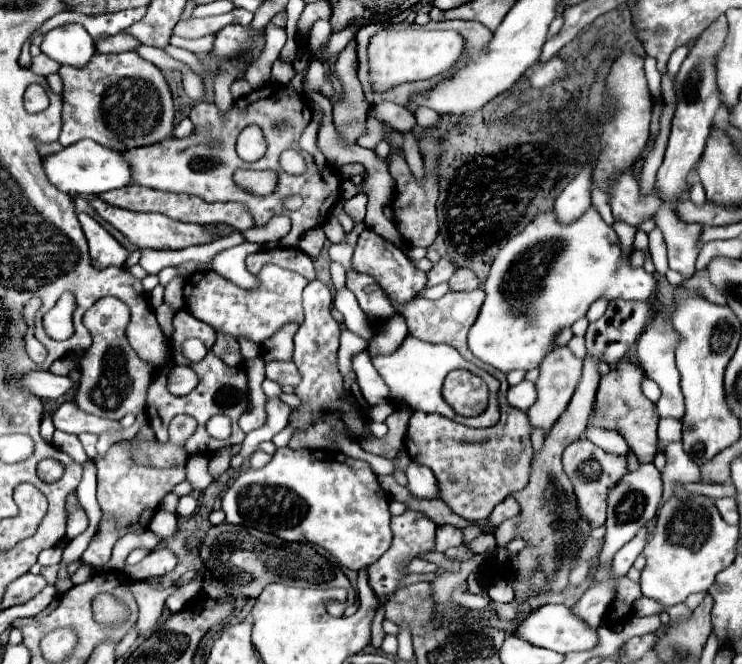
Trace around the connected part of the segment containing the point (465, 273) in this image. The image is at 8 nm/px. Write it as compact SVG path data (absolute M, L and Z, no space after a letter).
M456 269L454 277L448 281L450 291L474 291L480 287L480 279L470 269Z

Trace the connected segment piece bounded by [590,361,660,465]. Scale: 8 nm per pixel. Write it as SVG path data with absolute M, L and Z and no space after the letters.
M620 361L620 365L610 369L610 373L602 375L598 391L596 391L592 421L590 421L590 425L594 425L594 427L620 431L640 465L654 461L654 455L658 449L656 429L660 423L654 403L650 403L646 399L646 395L642 393L644 377L646 377L644 369L640 369L640 365L634 361Z

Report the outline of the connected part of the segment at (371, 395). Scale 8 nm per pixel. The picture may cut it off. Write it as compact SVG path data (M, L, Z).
M358 353L352 359L354 373L358 377L360 391L368 405L382 405L382 403L392 403L392 397L388 397L388 385L384 385L380 373L374 369L370 355L368 353Z

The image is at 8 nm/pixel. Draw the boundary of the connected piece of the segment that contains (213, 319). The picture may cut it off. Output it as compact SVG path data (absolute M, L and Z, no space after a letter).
M266 265L257 278L260 285L256 289L242 289L214 271L194 273L184 285L186 307L196 319L208 323L216 331L230 333L234 337L246 337L254 343L262 343L264 339L272 337L272 333L288 321L302 323L302 292L308 285L308 279L276 265Z

